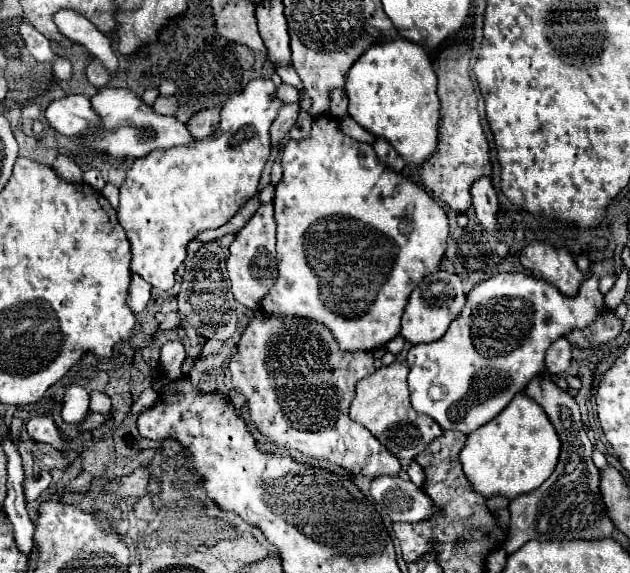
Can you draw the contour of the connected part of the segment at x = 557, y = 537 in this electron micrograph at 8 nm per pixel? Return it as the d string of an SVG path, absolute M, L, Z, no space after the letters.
M548 373L538 375L528 383L524 393L534 399L544 413L548 415L550 423L554 425L562 449L560 459L554 469L554 473L528 495L520 495L510 501L510 529L508 539L504 543L506 553L518 551L526 541L572 541L572 539L584 539L584 541L596 541L596 539L608 539L614 533L614 523L608 519L606 505L602 501L600 493L600 469L592 461L594 445L586 437L584 425L580 421L580 409L574 401L574 397L556 387L550 381Z

